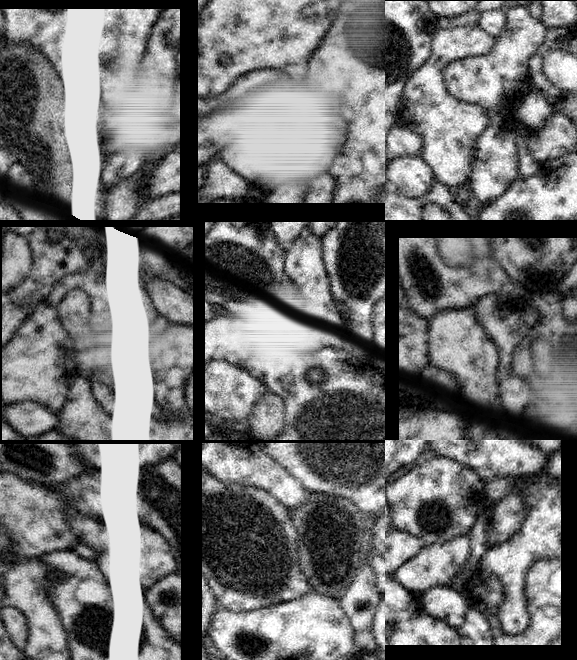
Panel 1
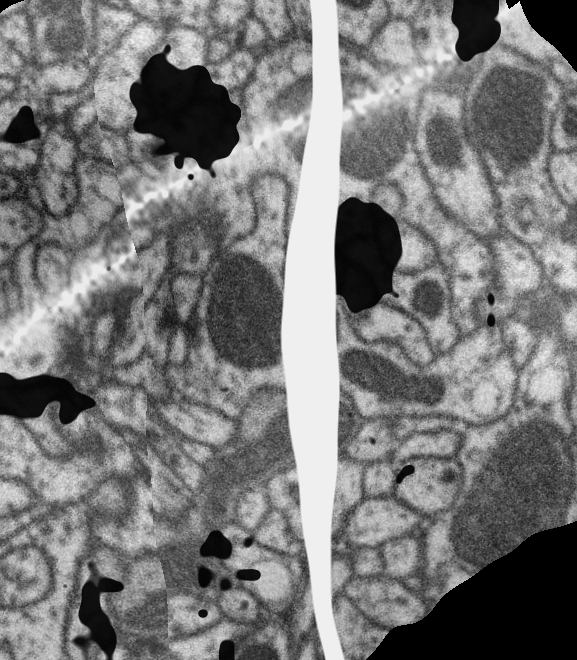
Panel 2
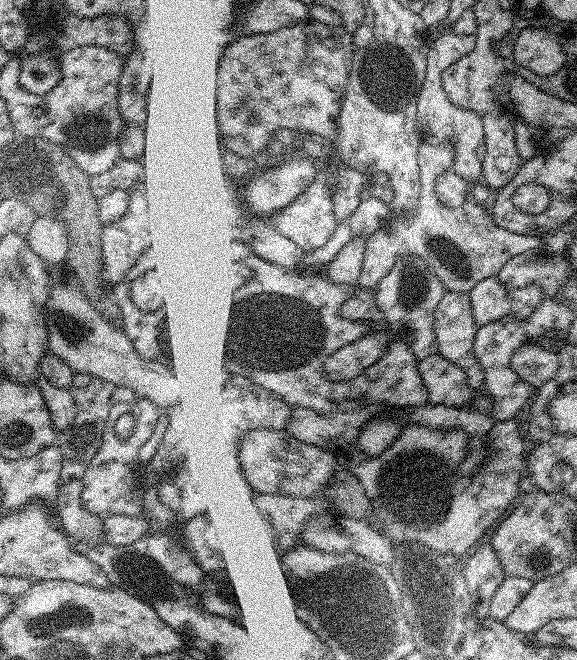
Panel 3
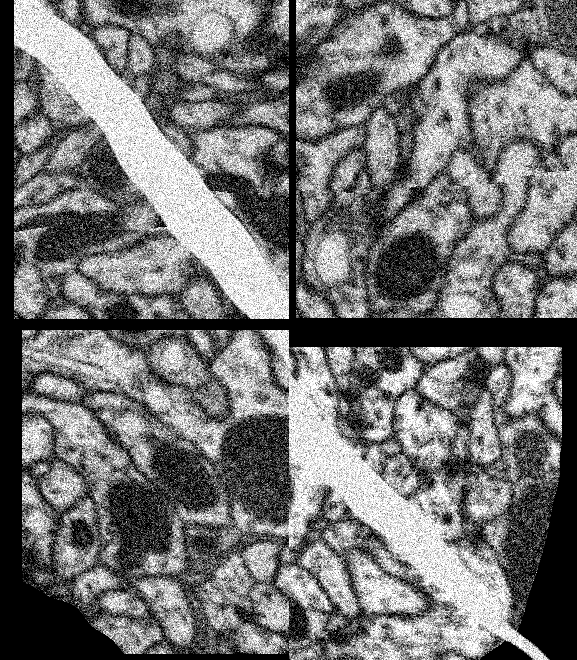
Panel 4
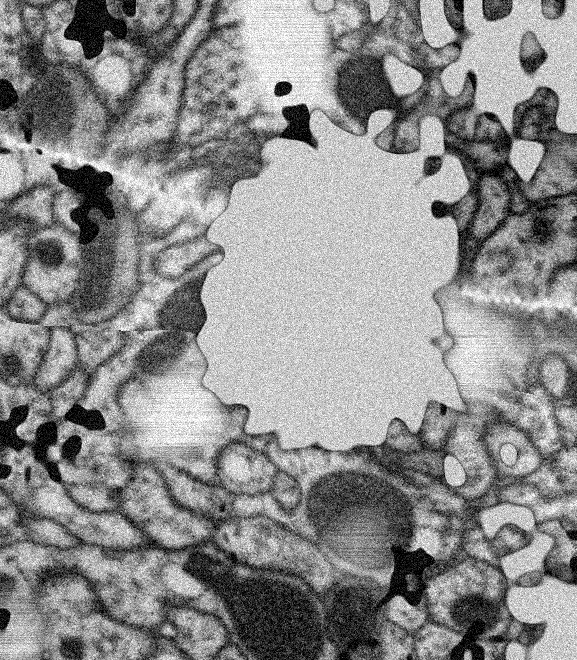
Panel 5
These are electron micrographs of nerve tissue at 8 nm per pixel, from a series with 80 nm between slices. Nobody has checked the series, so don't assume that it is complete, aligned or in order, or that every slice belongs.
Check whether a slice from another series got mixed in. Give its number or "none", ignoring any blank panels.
none

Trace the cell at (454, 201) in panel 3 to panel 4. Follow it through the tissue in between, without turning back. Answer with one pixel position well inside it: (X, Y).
(485, 196)

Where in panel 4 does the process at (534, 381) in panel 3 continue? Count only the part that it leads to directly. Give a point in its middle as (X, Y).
(428, 434)

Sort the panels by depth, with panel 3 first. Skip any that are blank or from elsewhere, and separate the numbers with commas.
3, 1, 5, 2, 4

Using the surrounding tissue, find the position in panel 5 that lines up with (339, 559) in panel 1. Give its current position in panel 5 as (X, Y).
(361, 631)

